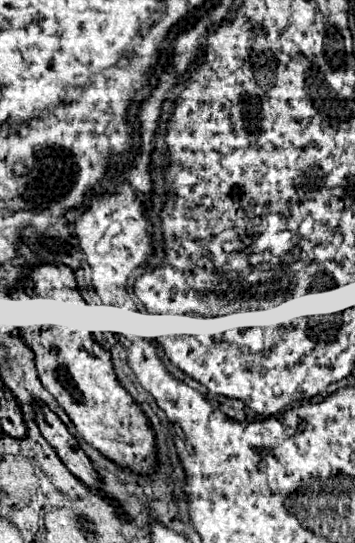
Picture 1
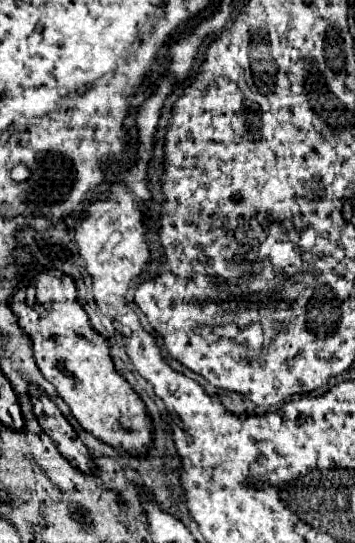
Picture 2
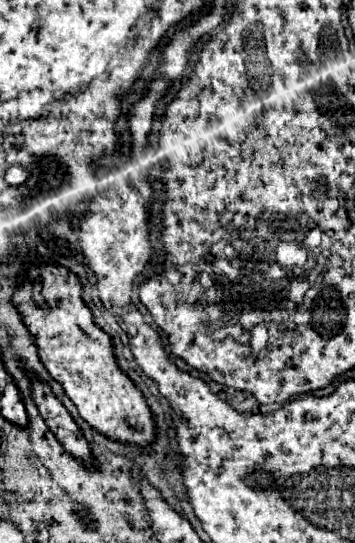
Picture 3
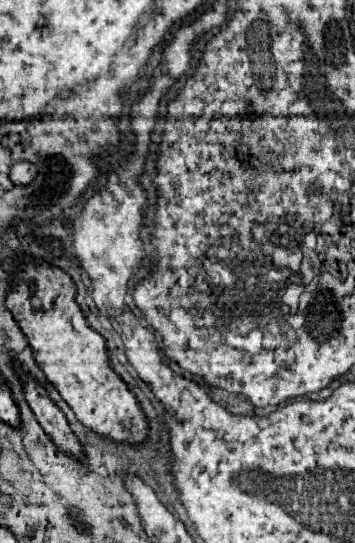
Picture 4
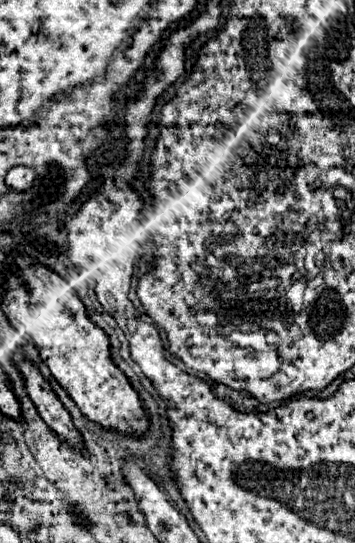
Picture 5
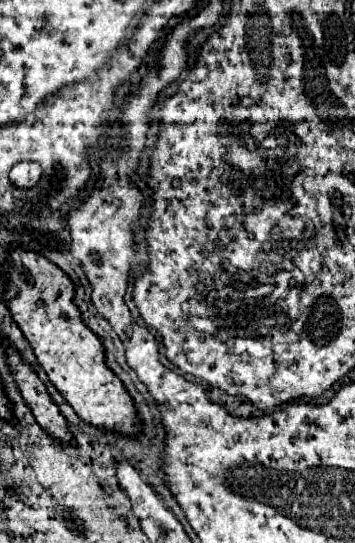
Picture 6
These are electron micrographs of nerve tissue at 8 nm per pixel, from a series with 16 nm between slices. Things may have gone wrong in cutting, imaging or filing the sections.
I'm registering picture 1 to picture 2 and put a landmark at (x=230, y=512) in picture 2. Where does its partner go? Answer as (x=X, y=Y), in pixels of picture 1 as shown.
(x=231, y=521)

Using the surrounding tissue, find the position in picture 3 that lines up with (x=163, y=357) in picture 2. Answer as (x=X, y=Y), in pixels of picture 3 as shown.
(x=168, y=355)

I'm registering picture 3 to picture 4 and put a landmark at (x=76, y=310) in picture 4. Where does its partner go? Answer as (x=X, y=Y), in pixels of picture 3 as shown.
(x=81, y=308)

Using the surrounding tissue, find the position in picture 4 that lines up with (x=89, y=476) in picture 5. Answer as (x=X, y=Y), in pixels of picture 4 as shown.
(x=85, y=480)

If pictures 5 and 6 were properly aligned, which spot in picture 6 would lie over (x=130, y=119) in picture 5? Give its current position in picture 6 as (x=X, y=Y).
(x=134, y=115)

